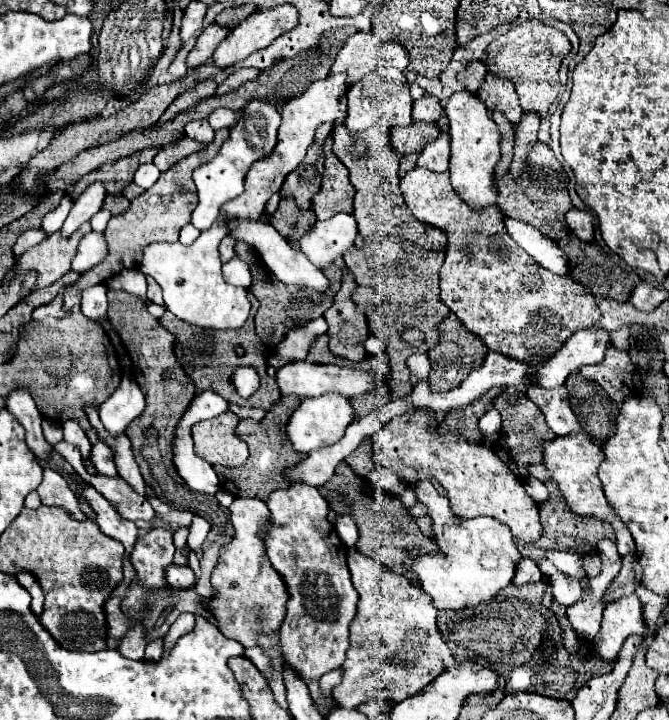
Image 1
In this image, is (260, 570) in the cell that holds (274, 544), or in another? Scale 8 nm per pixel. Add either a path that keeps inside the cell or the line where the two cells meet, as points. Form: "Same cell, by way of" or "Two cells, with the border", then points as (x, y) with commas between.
Two cells, with the border (270, 517), (266, 527), (258, 531), (258, 537), (261, 538), (262, 545), (265, 545), (266, 559), (269, 559), (270, 565), (280, 574), (285, 584)

